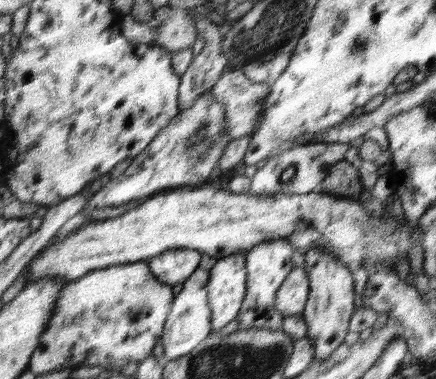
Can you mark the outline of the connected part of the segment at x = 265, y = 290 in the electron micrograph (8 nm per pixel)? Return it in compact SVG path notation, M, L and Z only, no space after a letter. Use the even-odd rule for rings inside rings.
M277 238L276 240L261 242L244 254L247 270L246 296L243 298L240 310L235 318L238 320L237 330L248 330L249 328L282 329L284 316L275 307L275 297L280 285L284 283L284 280L295 267L292 261L294 249L285 238Z

